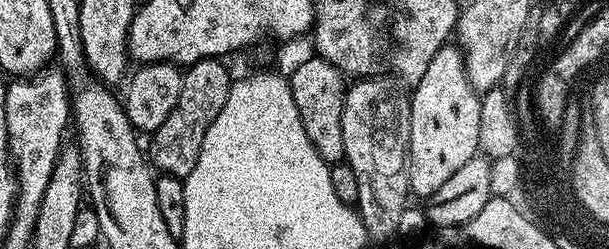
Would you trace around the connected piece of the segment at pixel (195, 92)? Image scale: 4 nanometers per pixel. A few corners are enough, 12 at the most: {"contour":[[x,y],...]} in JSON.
{"contour":[[219,59],[183,73],[177,107],[149,137],[160,174],[185,179],[231,94]]}

